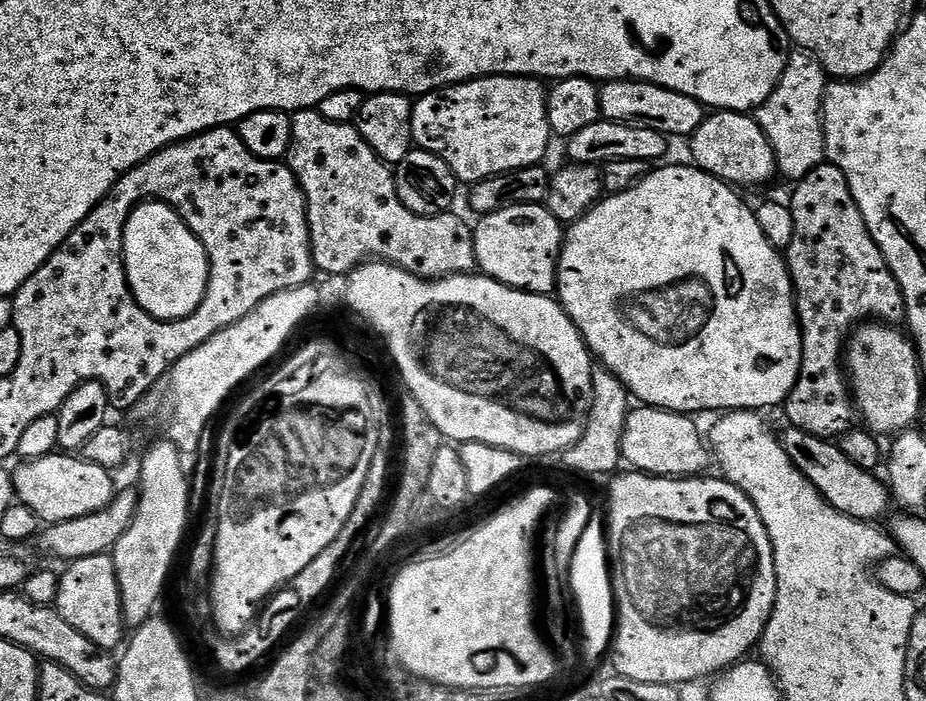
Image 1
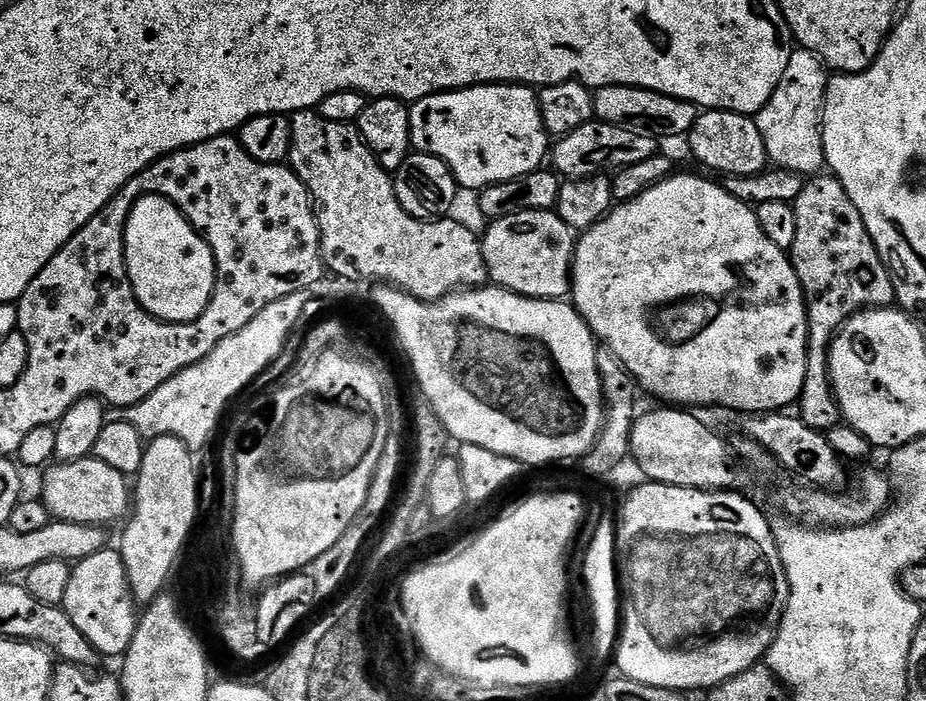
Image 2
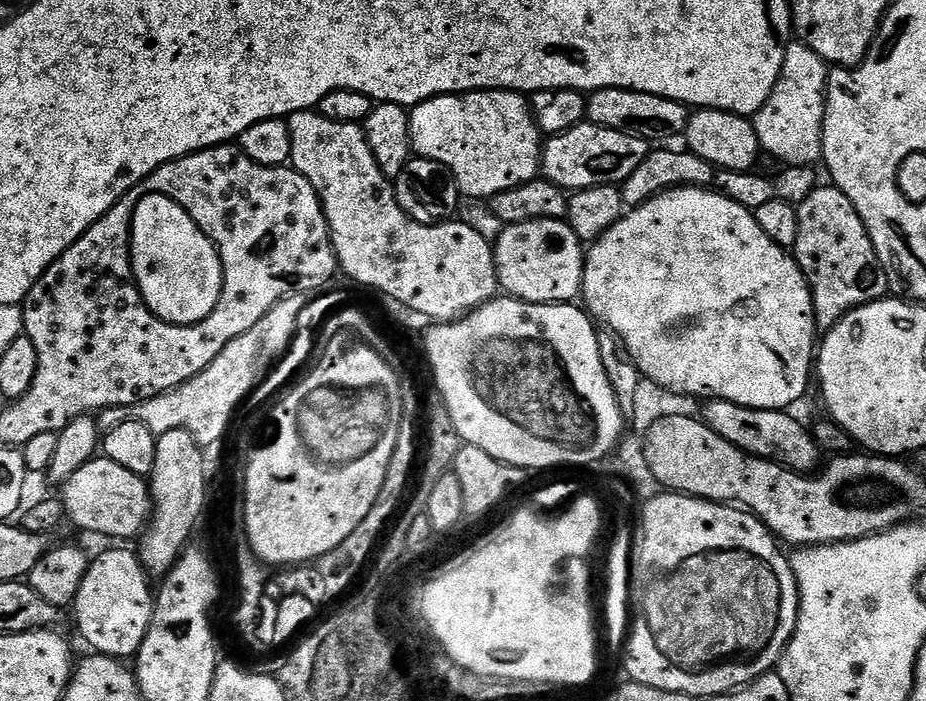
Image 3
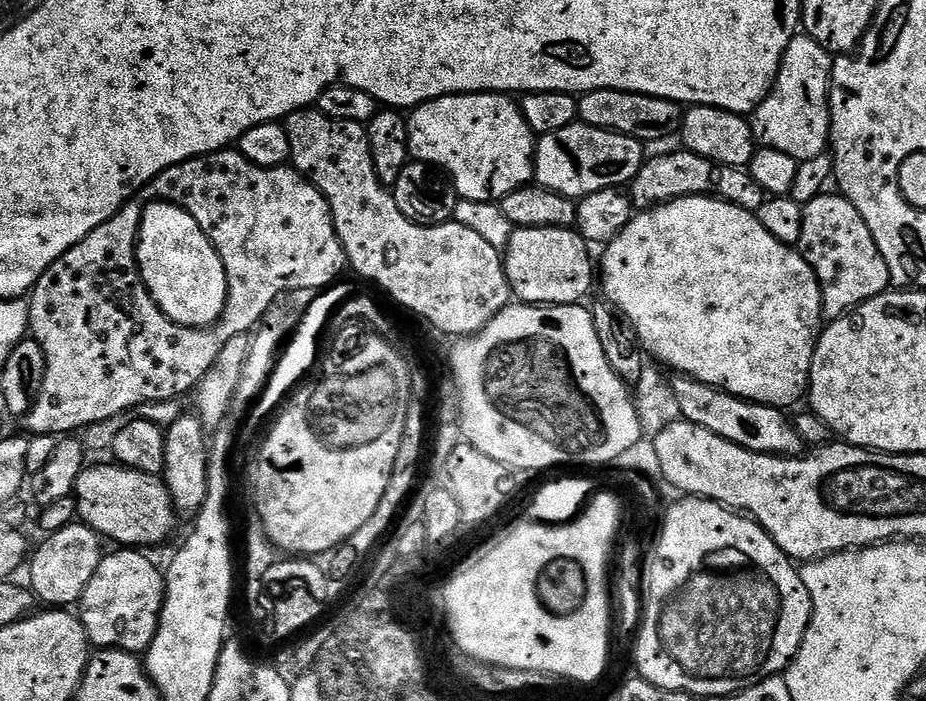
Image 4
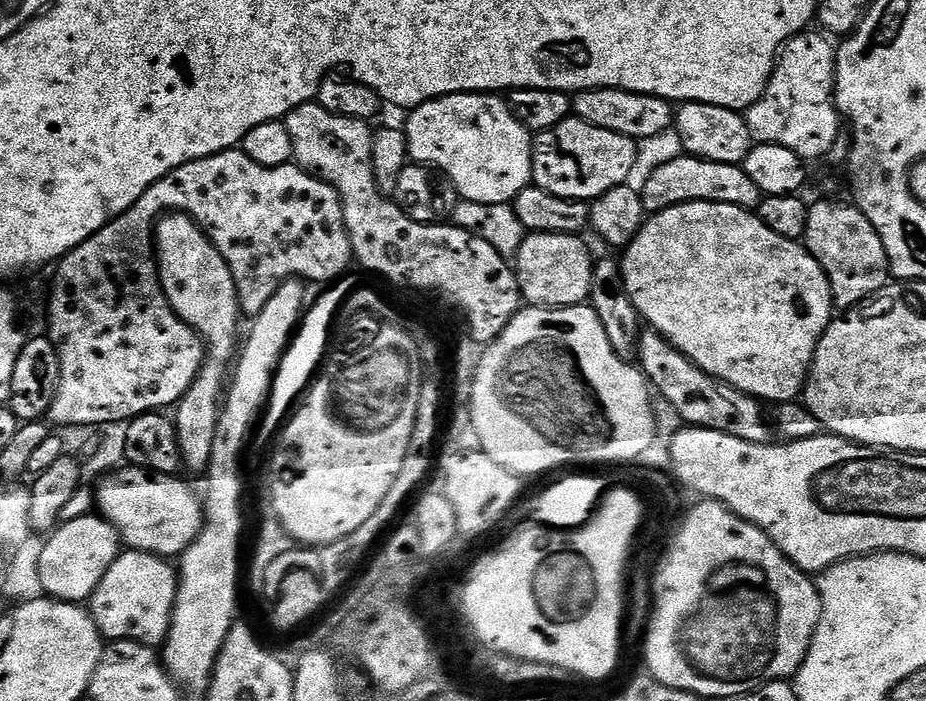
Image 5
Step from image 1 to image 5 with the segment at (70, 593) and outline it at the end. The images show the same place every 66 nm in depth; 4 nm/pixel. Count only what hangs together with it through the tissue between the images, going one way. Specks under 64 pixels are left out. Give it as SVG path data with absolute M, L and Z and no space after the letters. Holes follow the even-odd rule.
M124 550L112 563L110 570L106 570L106 574L102 574L102 582L98 582L90 601L90 611L101 637L105 641L133 640L155 649L159 649L164 644L168 636L168 628L171 626L178 579L177 569L173 565L171 568L168 564L171 563L167 559L149 552Z

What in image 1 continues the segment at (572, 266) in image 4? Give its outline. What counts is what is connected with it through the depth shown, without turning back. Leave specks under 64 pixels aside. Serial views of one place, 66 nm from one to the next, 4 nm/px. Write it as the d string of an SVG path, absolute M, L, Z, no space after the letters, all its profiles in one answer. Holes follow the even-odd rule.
M523 204L486 214L475 221L472 237L476 267L483 275L507 288L552 296L556 292L556 271L564 245L565 229L544 204Z

